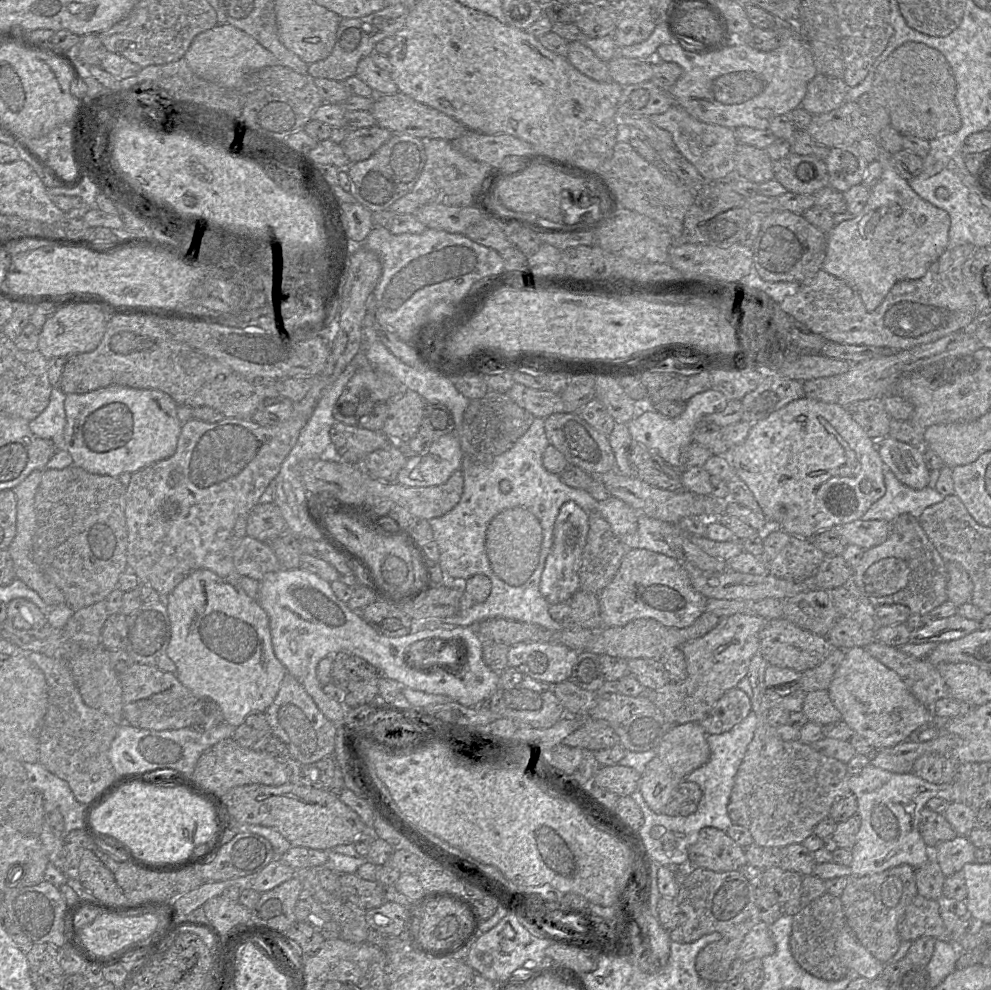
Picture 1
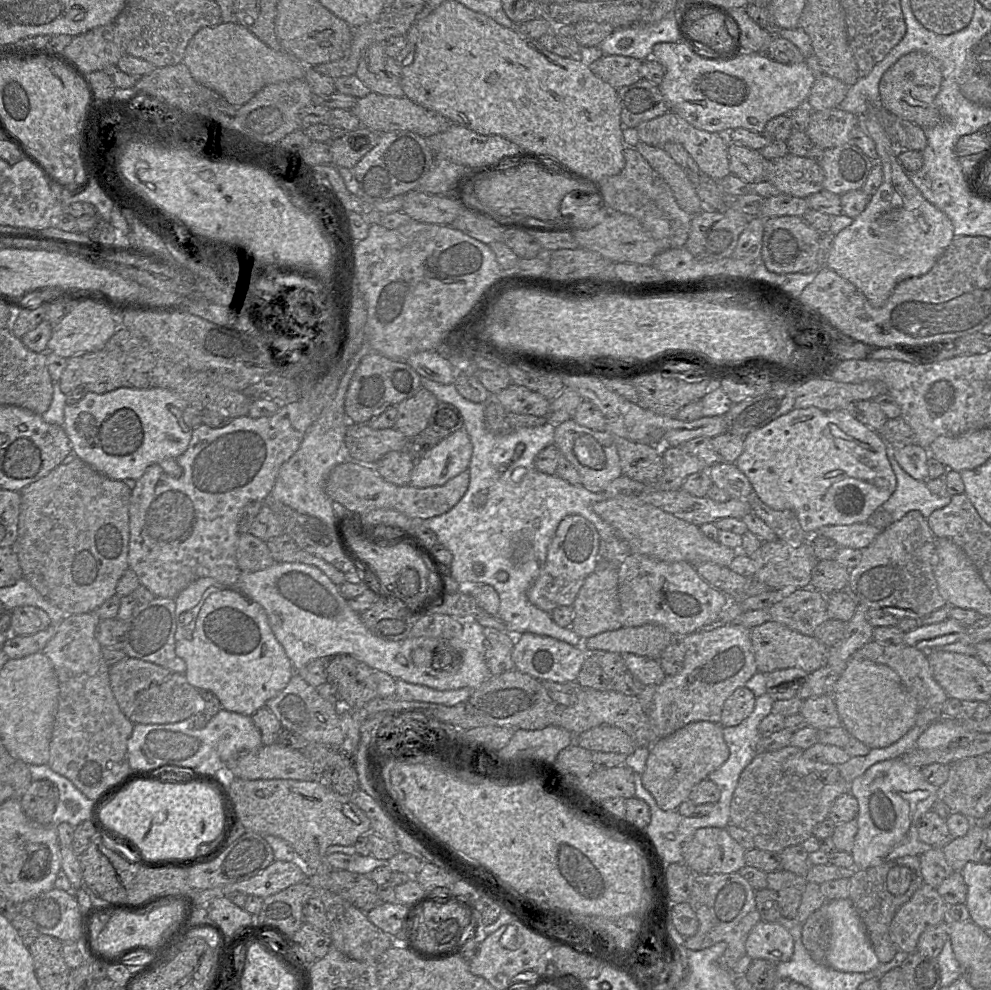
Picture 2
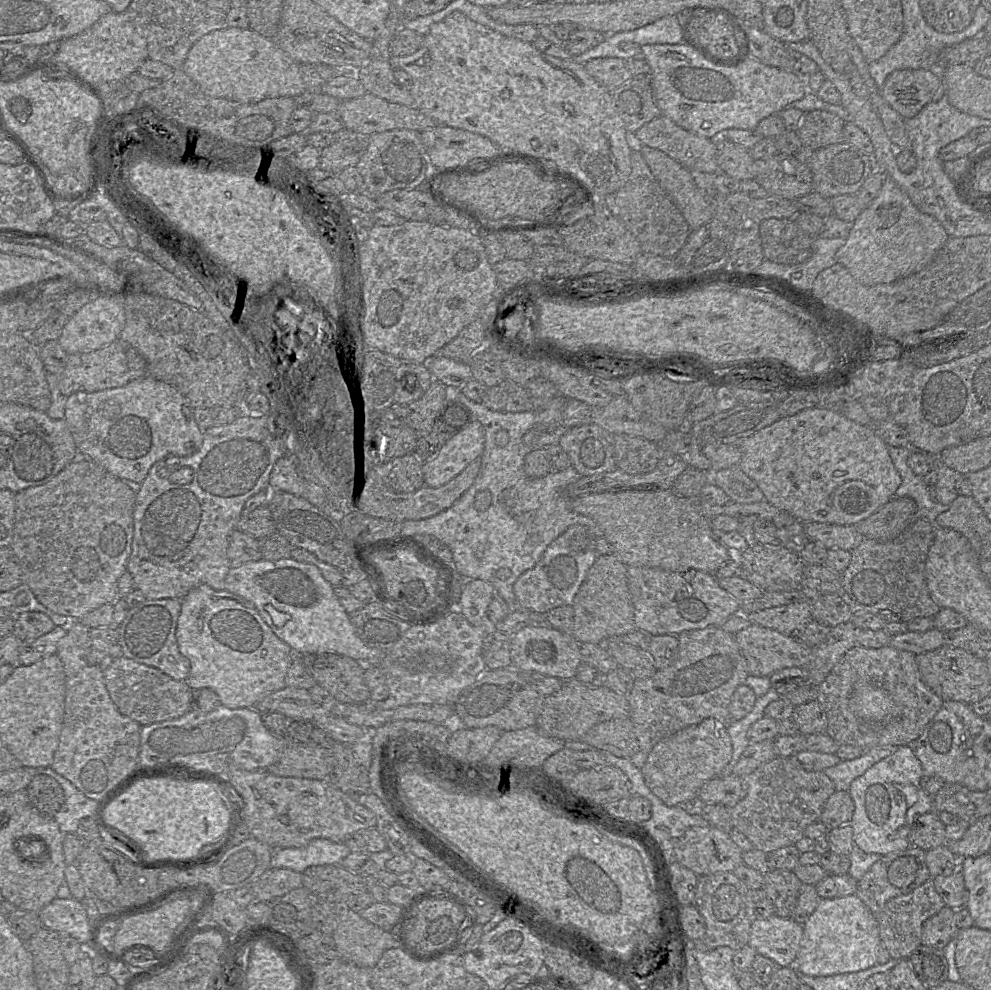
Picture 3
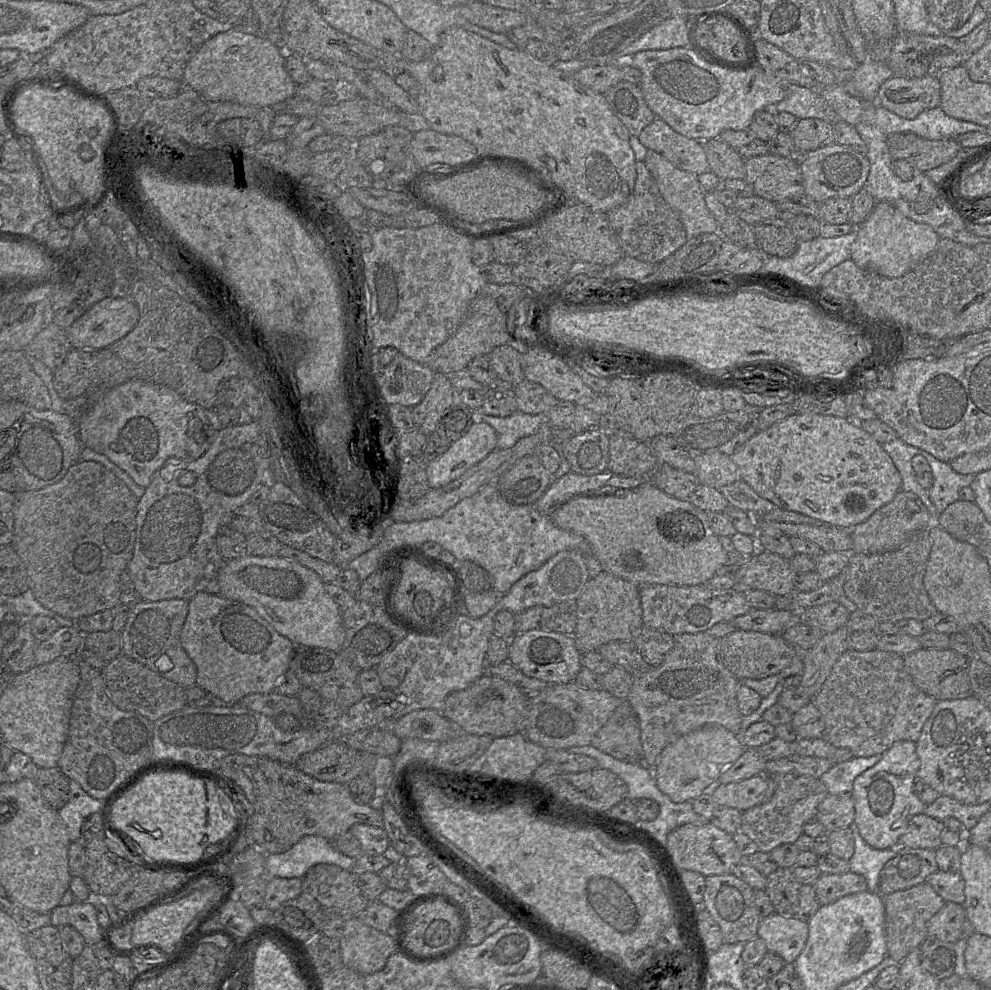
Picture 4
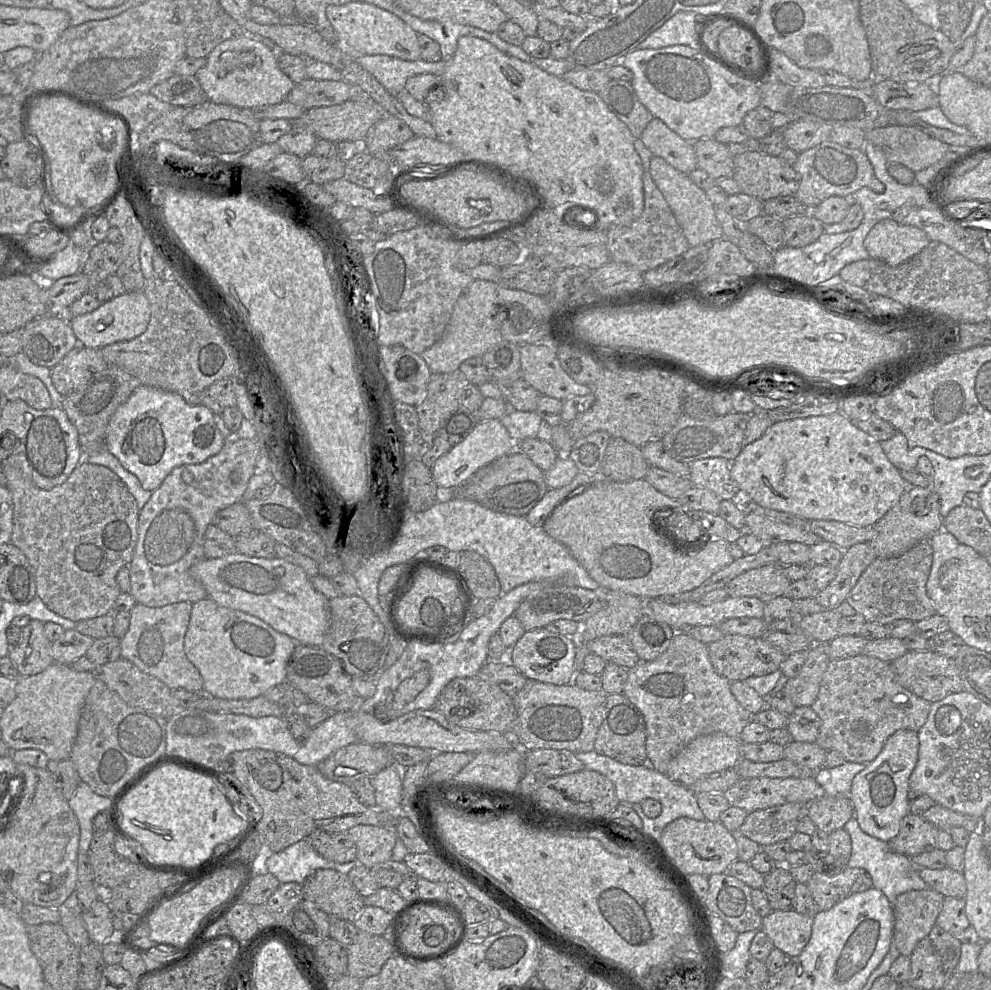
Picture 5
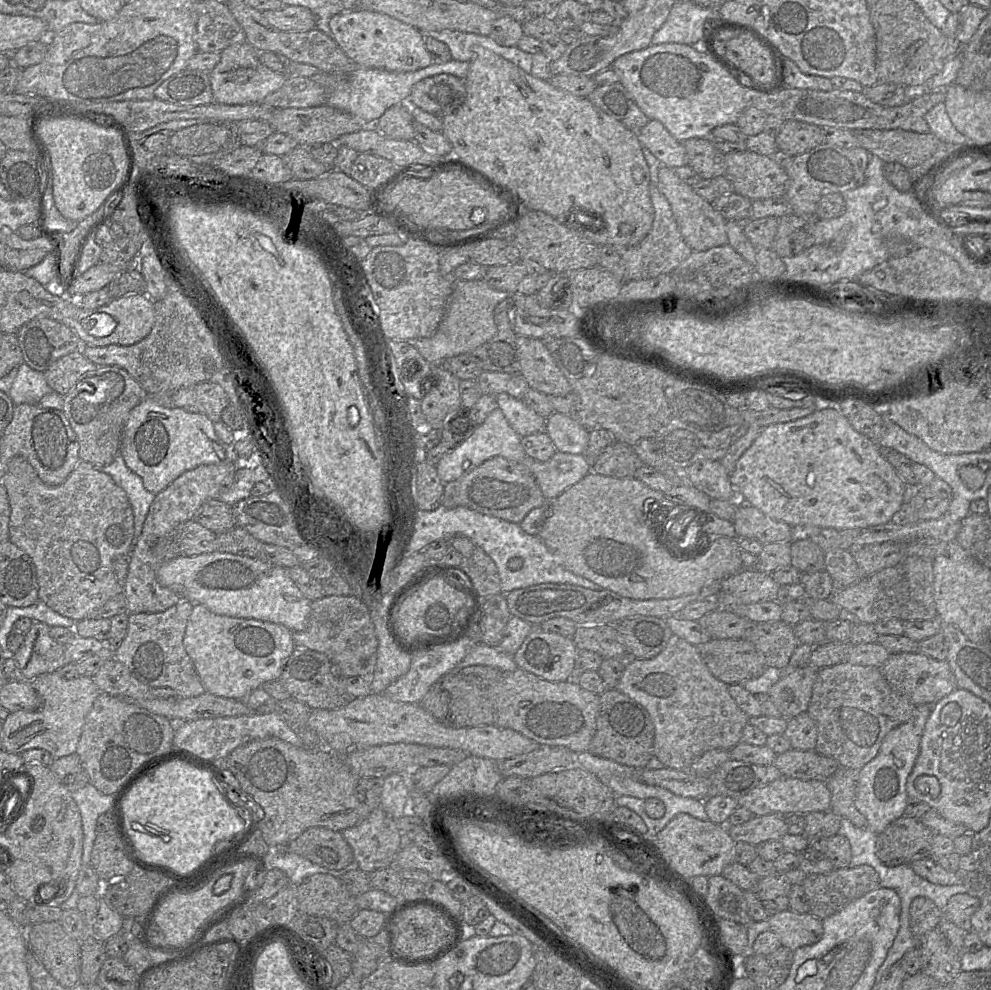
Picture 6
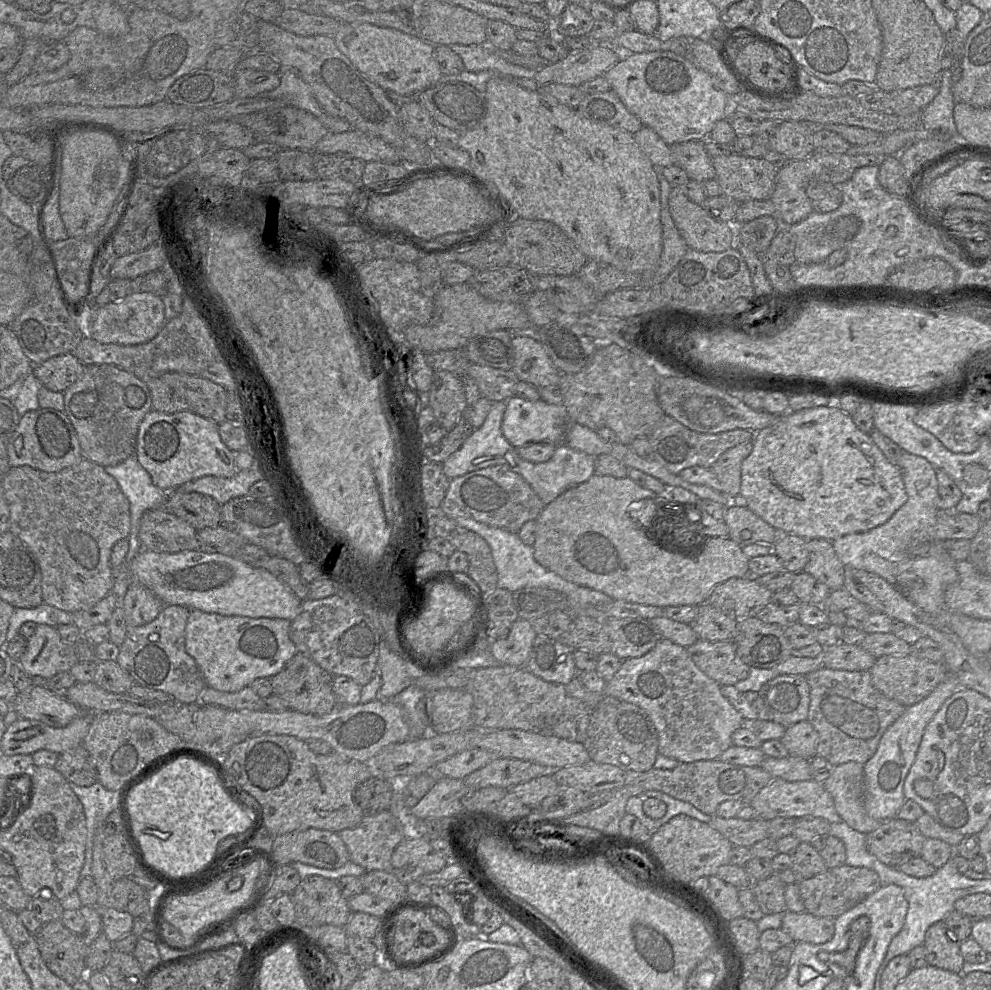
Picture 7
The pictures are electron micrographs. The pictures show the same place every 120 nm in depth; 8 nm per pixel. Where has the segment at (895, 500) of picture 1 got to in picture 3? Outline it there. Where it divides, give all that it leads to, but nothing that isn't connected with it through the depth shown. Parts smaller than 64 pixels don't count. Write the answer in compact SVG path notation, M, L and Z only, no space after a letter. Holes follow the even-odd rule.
M888 445L888 452L892 459L892 462L901 476L901 484L896 490L893 498L910 497L917 504L917 512L914 515L914 521L918 518L922 518L930 522L935 523L936 517L947 511L951 503L958 497L955 491L955 484L957 481L963 480L964 475L949 468L944 464L939 456L932 456L919 448L911 447L910 445L905 447L895 447ZM912 452L918 452L925 456L929 464L933 464L937 471L938 480L933 486L928 486L924 483L922 476L917 476L907 464L907 459Z

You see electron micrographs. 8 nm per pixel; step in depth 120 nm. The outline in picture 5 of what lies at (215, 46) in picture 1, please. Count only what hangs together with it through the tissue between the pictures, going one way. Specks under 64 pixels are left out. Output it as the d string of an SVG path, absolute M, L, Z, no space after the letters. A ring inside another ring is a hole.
M243 34L239 38L225 40L208 54L205 66L195 74L206 100L242 109L279 104L286 100L294 83L278 67L278 52L256 40L255 36L260 35Z

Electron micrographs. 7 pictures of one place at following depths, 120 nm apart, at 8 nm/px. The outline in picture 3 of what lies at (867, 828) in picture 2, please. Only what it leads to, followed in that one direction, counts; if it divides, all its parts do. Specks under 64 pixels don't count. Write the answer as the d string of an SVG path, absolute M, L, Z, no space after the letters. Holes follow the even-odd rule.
M901 746L888 757L872 765L850 785L854 803L850 825L853 846L865 853L885 856L911 846L910 830L917 816L932 811L932 798L920 785L923 769L912 746Z

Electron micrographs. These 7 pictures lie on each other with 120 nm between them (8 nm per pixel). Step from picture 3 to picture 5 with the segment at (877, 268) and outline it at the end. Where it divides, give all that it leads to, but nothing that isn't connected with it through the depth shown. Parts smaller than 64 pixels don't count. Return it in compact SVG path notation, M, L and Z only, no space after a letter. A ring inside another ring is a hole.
M883 219L869 231L864 247L870 258L898 266L917 255L930 242L927 234L918 227Z

